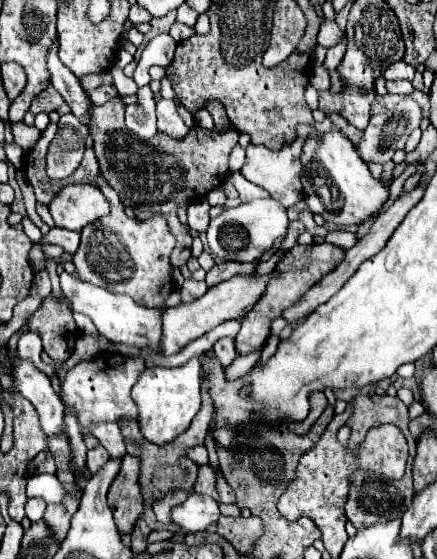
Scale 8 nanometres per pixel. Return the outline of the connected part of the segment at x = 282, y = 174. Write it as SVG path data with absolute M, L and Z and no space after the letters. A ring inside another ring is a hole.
M312 130L306 138L296 138L292 144L286 144L282 150L270 150L266 146L260 146L260 144L250 144L246 148L246 164L242 168L242 174L248 182L256 184L256 186L262 186L264 190L270 192L270 196L274 200L278 200L280 204L284 204L286 208L300 202L302 200L302 184L300 184L300 170L302 170L302 164L300 164L300 154L302 154L302 146L308 138L316 138L320 140L322 138L322 132L320 130Z

